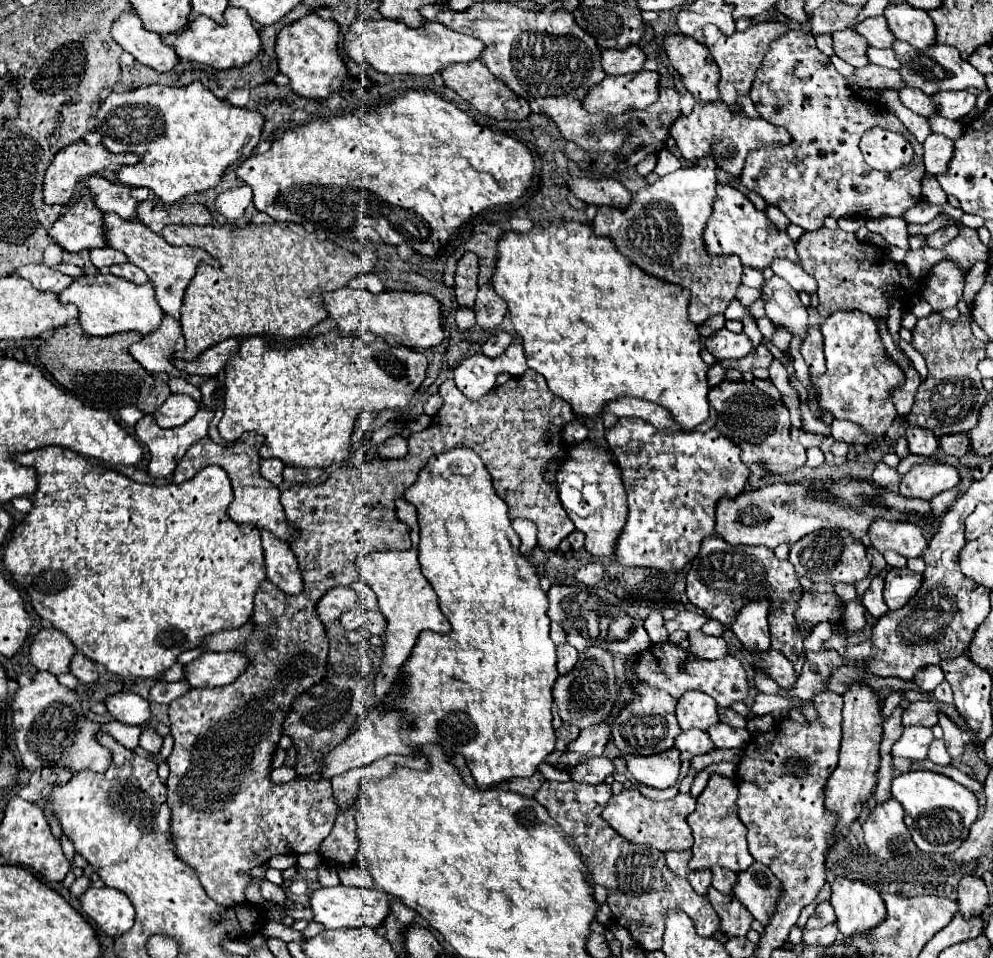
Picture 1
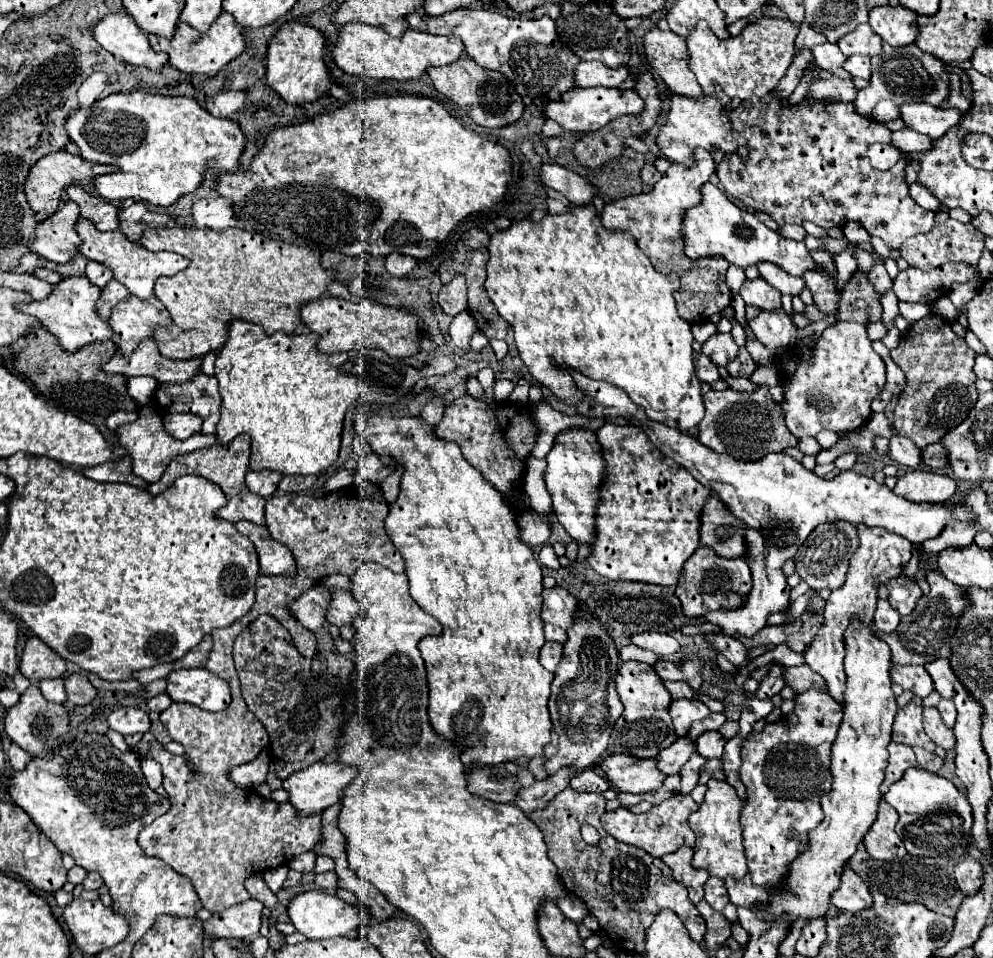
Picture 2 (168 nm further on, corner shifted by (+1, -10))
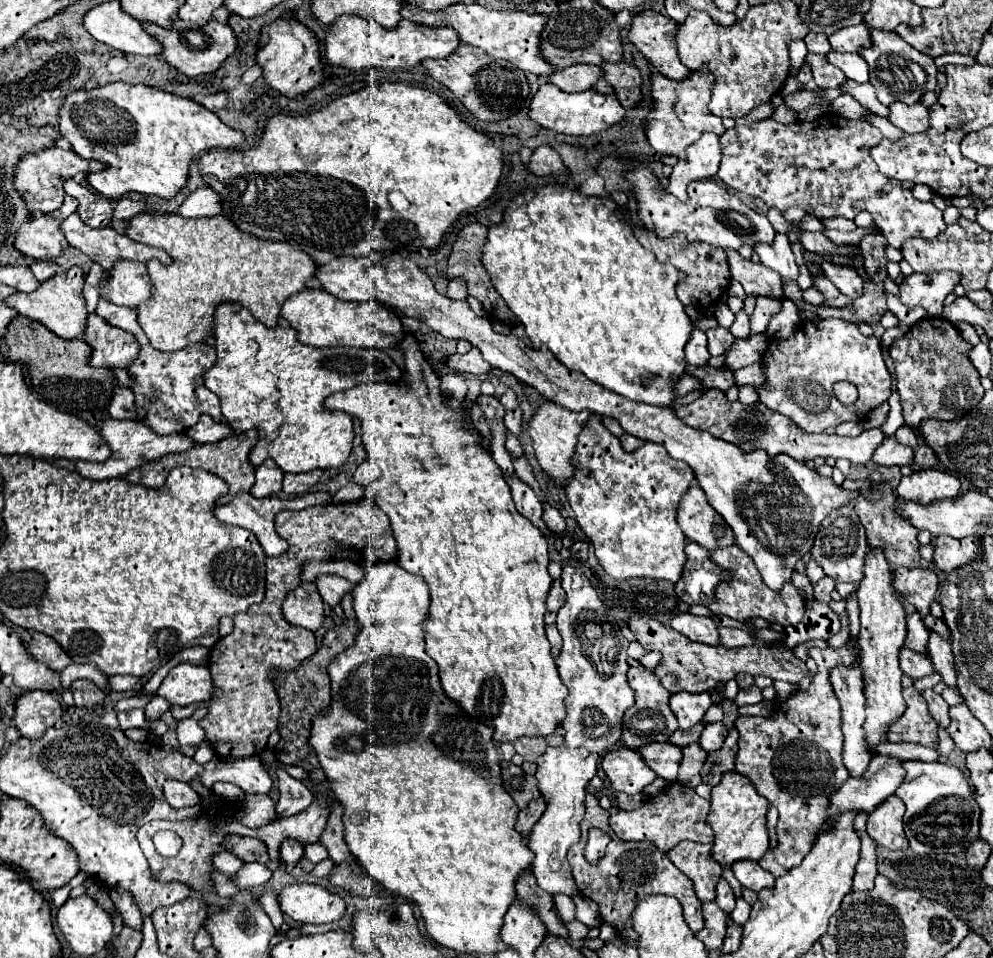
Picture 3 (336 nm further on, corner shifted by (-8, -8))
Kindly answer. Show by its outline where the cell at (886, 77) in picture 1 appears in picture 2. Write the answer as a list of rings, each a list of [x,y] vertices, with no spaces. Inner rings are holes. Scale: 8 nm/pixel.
[[[832,76],[828,80],[814,80],[808,94],[812,94],[812,98],[816,98],[816,100],[852,102],[858,94],[858,88],[854,86],[854,78]]]

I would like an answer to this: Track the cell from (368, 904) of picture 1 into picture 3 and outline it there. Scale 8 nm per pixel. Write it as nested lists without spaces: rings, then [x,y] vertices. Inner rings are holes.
[[[291,884],[279,892],[279,908],[301,924],[329,924],[345,914],[345,902],[317,884]]]

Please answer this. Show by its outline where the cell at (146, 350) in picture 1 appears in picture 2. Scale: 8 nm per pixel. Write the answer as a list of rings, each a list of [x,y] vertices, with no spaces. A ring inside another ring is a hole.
[[[132,296],[128,302],[122,302],[112,310],[110,324],[120,354],[128,356],[144,338],[152,338],[152,332],[156,332],[158,326],[172,326],[172,318],[158,298],[142,302]]]

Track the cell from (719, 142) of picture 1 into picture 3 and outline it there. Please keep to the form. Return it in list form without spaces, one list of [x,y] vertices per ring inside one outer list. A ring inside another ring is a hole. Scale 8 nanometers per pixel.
[[[693,70],[685,80],[669,80],[661,74],[651,74],[651,100],[653,100],[653,112],[643,120],[645,136],[651,148],[659,154],[671,154],[677,158],[685,156],[685,148],[699,140],[699,130],[715,132],[717,136],[723,136],[725,128],[721,124],[721,118],[711,114],[707,110],[709,96],[711,96],[711,84],[713,76],[711,72]]]

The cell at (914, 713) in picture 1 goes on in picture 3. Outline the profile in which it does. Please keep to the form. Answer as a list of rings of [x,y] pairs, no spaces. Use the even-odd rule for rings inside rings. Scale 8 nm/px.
[[[905,688],[903,698],[907,702],[905,714],[889,726],[889,742],[913,742],[927,748],[937,748],[937,722],[929,716],[923,696],[915,688]]]

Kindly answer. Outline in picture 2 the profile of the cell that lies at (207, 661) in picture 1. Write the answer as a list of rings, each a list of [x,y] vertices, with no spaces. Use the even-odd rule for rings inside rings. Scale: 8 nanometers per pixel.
[[[206,668],[172,670],[168,674],[168,696],[174,702],[190,702],[202,710],[218,712],[230,704],[230,686]]]

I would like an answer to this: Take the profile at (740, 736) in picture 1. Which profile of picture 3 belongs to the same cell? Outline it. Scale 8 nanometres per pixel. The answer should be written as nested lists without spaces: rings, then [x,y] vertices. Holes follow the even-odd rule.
[[[713,722],[713,724],[707,724],[701,732],[701,738],[699,738],[699,746],[705,750],[705,752],[713,752],[713,750],[719,750],[723,740],[727,736],[727,728],[723,722]]]

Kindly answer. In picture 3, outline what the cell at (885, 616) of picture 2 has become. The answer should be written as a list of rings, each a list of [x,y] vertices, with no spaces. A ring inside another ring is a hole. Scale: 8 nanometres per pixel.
[[[917,612],[907,616],[907,640],[905,640],[905,646],[911,648],[913,652],[919,652],[919,654],[927,656],[927,638],[929,638],[929,632],[927,632],[921,616]]]

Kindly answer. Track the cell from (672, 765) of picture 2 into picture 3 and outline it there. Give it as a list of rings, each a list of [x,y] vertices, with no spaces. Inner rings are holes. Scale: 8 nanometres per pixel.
[[[653,742],[653,744],[645,744],[637,750],[641,754],[641,758],[645,760],[645,764],[663,780],[673,782],[677,778],[677,770],[681,764],[681,748],[669,742]]]

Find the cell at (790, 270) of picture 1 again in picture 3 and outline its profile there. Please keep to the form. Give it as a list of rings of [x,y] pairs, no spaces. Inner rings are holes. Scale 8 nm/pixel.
[[[777,234],[773,238],[773,244],[757,244],[757,248],[753,250],[757,252],[761,264],[773,268],[781,278],[797,280],[799,268],[795,264],[795,256],[785,234]]]

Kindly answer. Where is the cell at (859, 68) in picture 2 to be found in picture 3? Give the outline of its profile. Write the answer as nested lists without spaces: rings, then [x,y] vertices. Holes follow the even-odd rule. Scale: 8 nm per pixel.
[[[829,52],[827,54],[829,64],[841,68],[841,72],[855,82],[869,82],[869,68],[865,60],[861,60],[859,54],[841,54],[841,52]]]

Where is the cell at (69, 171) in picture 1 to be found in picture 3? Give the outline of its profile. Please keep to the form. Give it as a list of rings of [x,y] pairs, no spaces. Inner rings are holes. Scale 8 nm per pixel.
[[[53,146],[53,148],[45,148],[41,152],[25,154],[23,160],[17,162],[13,186],[21,194],[21,198],[25,200],[27,208],[33,214],[47,214],[47,212],[57,210],[59,204],[63,202],[63,182],[67,178],[71,178],[79,172],[89,174],[89,172],[97,172],[103,168],[105,168],[105,164],[101,164],[99,160],[83,160],[73,150],[61,150],[61,148]]]

